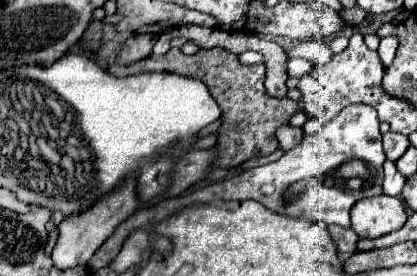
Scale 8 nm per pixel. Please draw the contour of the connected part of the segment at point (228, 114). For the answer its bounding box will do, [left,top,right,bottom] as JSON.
[110,48,300,168]

